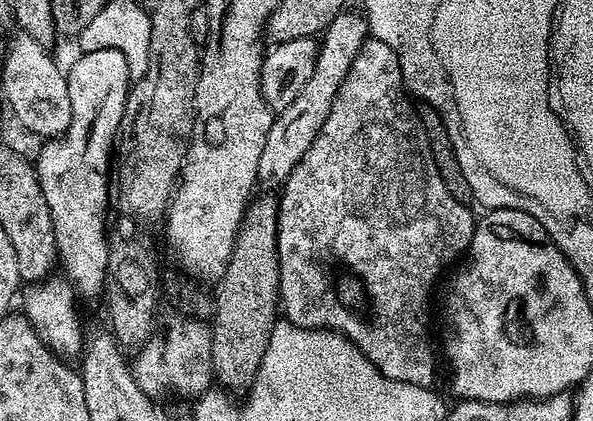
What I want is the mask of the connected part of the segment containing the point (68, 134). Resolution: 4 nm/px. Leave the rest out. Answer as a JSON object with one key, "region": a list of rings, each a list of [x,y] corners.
{"region":[[[100,49],[91,52],[83,52],[78,56],[79,60],[75,62],[66,72],[66,85],[68,86],[68,98],[72,102],[72,118],[68,122],[66,131],[57,138],[50,138],[45,141],[46,144],[38,152],[38,160],[36,159],[36,171],[38,181],[40,182],[40,190],[44,194],[44,202],[48,202],[48,210],[52,218],[52,226],[56,234],[56,246],[58,247],[58,264],[60,268],[66,271],[68,279],[74,283],[74,288],[78,292],[83,292],[86,296],[94,296],[103,291],[106,287],[106,267],[108,266],[108,254],[110,253],[110,240],[106,236],[106,207],[111,207],[112,192],[110,196],[110,155],[114,152],[114,135],[120,132],[123,127],[122,115],[126,109],[126,96],[130,93],[132,79],[129,74],[129,64],[125,61],[124,54],[120,49]]]}

